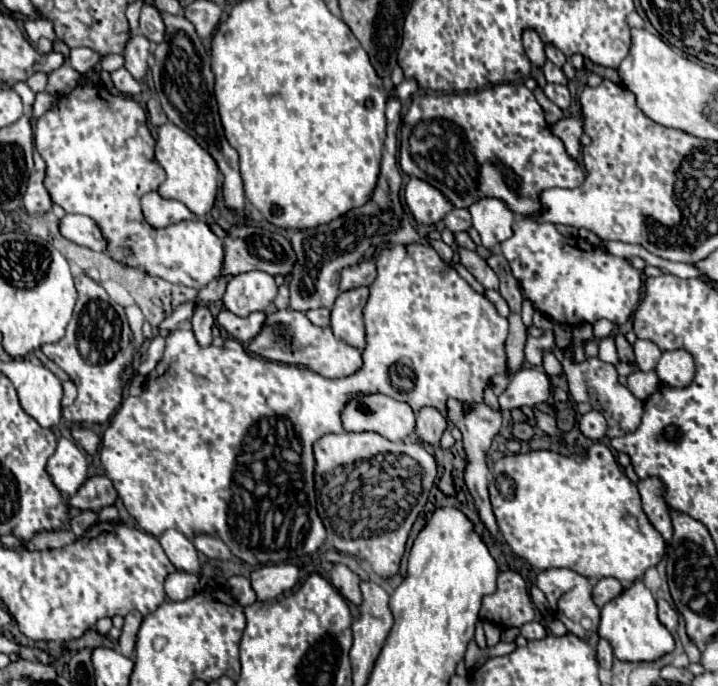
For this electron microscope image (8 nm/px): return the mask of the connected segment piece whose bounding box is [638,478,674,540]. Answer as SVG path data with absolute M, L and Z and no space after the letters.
M644 478L638 480L638 492L642 496L642 508L650 518L652 526L664 536L664 540L672 538L672 520L670 508L664 500L664 486L660 478Z

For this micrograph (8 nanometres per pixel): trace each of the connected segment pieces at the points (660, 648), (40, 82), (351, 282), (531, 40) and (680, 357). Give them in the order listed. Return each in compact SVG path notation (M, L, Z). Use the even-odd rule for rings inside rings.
M642 582L632 584L618 598L614 598L614 602L608 602L602 608L598 636L610 642L610 646L614 648L614 656L622 662L654 662L674 650L674 638L658 622L656 600Z
M36 72L26 80L26 84L32 88L32 92L42 92L46 88L46 80L48 76L44 72Z
M360 262L356 266L348 266L342 270L340 278L340 292L358 288L358 286L370 286L376 278L376 266L374 262Z
M526 30L522 40L524 40L524 50L526 50L526 56L530 58L530 62L534 66L542 68L546 62L546 54L544 54L544 44L538 38L538 34L534 34L534 30Z
M686 350L664 352L658 362L658 378L672 388L686 388L692 382L694 358Z

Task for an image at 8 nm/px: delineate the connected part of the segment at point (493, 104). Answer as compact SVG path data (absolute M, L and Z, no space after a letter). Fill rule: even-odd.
M494 84L490 88L484 88L484 90L478 90L478 92L464 92L464 94L436 94L436 92L426 92L426 94L416 94L412 104L410 104L410 110L408 114L404 116L404 122L402 122L402 130L400 130L400 168L404 174L408 176L414 176L414 178L420 178L424 182L428 182L430 186L434 186L438 192L442 192L442 196L454 206L454 208L470 208L472 204L476 204L478 200L482 198L498 198L502 200L514 214L518 216L540 216L546 208L544 204L540 202L540 192L546 190L546 188L576 188L584 182L584 170L580 168L580 164L576 160L572 160L564 146L562 146L562 140L556 138L548 126L548 122L544 120L544 112L542 108L538 106L534 94L524 86L524 84Z

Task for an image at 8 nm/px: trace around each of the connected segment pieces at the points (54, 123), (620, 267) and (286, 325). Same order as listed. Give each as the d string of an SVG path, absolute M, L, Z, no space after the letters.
M84 82L70 94L58 98L54 106L42 114L34 124L34 144L42 160L46 162L46 190L52 202L60 204L68 214L84 214L98 222L102 234L108 240L108 254L122 266L142 268L150 276L164 278L172 284L184 284L190 288L204 288L216 276L222 276L224 246L222 240L212 234L204 220L186 220L174 226L156 230L142 218L140 198L146 192L156 190L166 174L162 166L154 162L154 138L146 126L146 112L138 102L124 96L110 96L108 92Z
M516 218L514 236L502 242L500 252L510 262L512 274L520 282L524 298L528 298L534 308L550 320L576 326L580 322L594 324L596 320L606 318L618 326L624 324L638 306L642 286L640 270L602 248L582 244L580 240L576 242L572 244L564 238L550 222Z
M272 310L264 322L262 332L250 342L250 352L272 360L272 362L284 362L284 364L296 364L306 366L312 372L318 372L324 378L346 378L360 370L362 366L362 352L344 344L338 340L330 326L318 328L314 326L304 314L298 314L296 310Z

